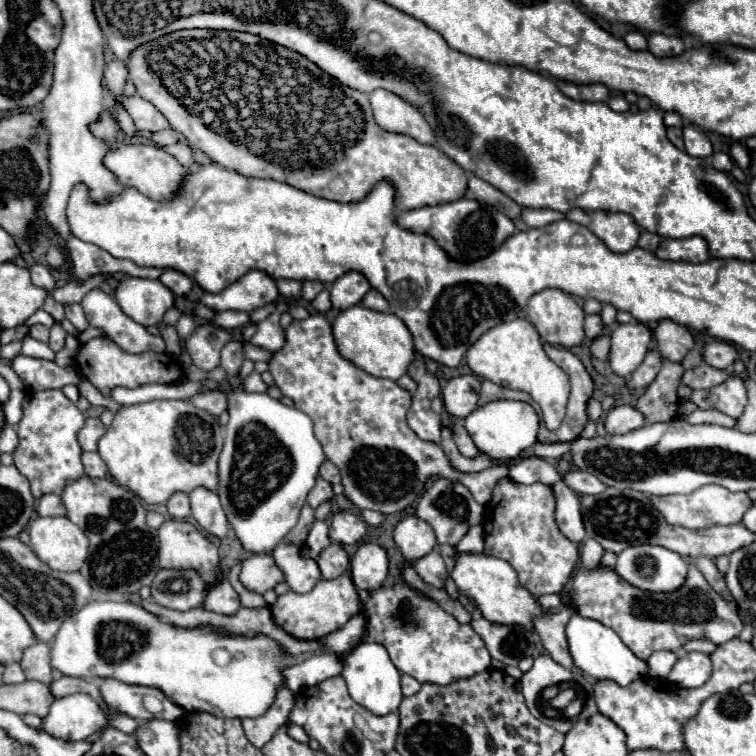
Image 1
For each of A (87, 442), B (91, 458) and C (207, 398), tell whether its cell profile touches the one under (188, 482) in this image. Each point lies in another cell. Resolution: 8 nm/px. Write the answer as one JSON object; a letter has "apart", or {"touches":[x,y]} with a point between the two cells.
{"A":{"touches":[99,439]},"B":{"touches":[103,461]},"C":{"touches":[202,409]}}

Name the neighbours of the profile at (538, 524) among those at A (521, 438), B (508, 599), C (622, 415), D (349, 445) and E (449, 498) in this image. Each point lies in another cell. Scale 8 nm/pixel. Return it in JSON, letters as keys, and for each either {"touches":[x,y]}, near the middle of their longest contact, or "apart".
{"A":"apart","B":{"touches":[513,569]},"C":"apart","D":{"touches":[493,489]},"E":{"touches":[483,514]}}

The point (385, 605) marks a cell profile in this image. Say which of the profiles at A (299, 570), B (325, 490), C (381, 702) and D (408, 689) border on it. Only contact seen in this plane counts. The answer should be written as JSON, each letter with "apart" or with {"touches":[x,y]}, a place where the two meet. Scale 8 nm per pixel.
{"A":"apart","B":"apart","C":{"touches":[387,653]},"D":{"touches":[412,676]}}

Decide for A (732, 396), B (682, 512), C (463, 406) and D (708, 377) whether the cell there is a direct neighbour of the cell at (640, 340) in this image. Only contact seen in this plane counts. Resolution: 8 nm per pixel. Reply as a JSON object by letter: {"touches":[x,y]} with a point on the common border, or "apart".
{"A":"apart","B":"apart","C":"apart","D":"apart"}

